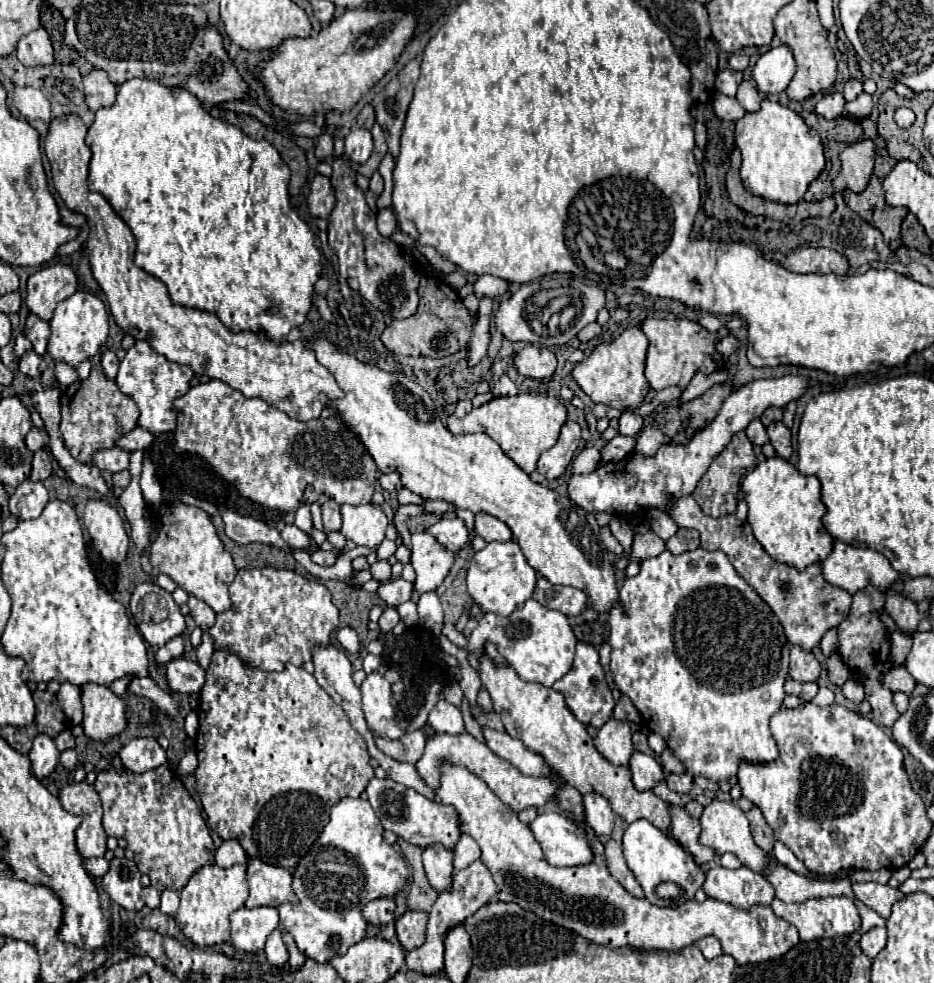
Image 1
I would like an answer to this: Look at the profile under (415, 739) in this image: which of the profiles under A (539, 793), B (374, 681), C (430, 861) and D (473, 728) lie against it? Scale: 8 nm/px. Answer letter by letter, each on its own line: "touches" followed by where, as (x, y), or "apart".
A: touches (423, 751)
B: touches (390, 738)
C: apart
D: apart

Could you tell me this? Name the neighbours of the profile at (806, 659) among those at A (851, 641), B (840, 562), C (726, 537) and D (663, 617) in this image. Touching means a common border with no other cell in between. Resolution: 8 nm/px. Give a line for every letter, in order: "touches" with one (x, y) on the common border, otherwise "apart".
A: apart
B: apart
C: touches (802, 648)
D: touches (788, 660)

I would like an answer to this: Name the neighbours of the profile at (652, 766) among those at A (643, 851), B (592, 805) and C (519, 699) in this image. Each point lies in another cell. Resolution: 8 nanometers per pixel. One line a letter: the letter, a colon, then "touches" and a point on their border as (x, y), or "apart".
A: apart
B: apart
C: touches (634, 784)

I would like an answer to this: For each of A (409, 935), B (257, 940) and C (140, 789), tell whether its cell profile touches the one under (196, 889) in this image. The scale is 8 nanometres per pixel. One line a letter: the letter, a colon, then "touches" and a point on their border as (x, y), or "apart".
A: apart
B: touches (230, 922)
C: touches (194, 872)

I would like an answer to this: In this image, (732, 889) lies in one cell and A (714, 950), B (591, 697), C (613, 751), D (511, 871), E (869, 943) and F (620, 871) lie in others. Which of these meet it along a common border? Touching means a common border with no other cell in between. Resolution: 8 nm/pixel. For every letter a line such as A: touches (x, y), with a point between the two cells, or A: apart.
A: apart
B: apart
C: apart
D: touches (736, 906)
E: apart
F: apart

